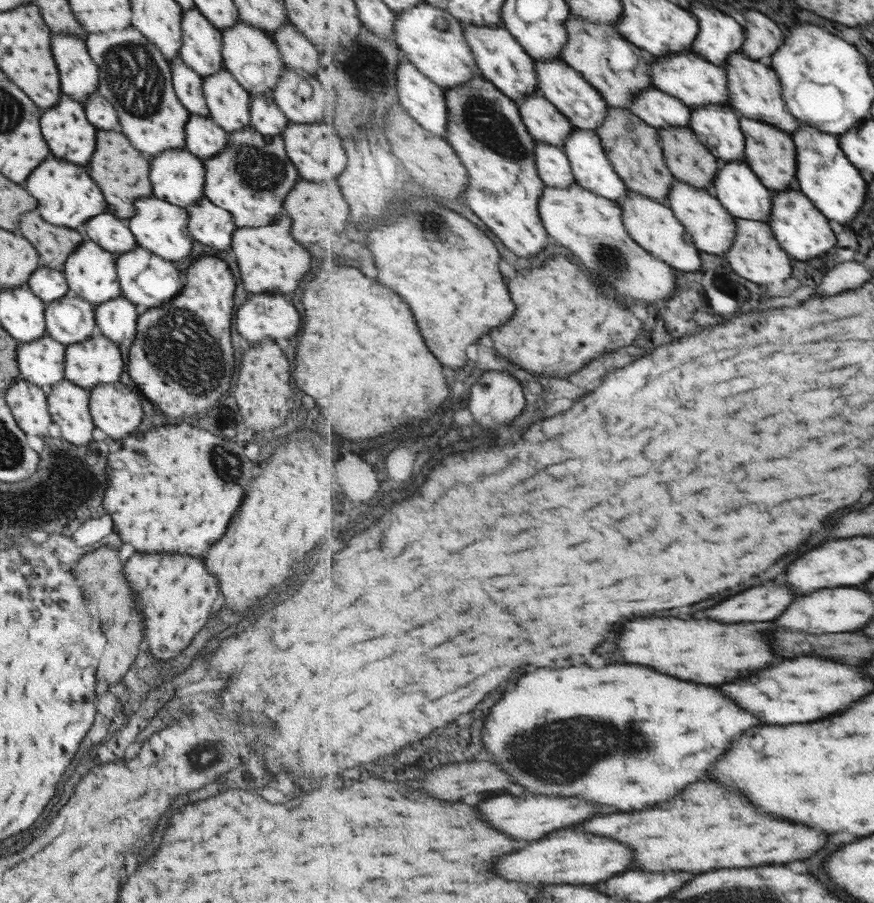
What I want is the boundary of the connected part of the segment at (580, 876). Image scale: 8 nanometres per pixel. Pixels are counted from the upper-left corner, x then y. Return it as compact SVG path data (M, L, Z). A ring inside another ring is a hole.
M557 830L557 834L549 834L549 838L545 840L531 842L523 850L499 858L497 862L493 862L493 870L503 878L517 882L593 884L627 870L631 862L633 862L633 852L611 838L601 838L585 832L577 834L575 830Z

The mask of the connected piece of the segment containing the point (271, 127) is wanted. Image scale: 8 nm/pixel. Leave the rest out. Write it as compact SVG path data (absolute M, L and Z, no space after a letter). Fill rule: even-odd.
M270 94L250 95L248 124L259 134L267 137L280 135L287 123Z

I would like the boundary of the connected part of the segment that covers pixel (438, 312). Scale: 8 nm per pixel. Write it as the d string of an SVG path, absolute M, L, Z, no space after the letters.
M411 198L401 212L401 216L393 218L385 226L373 226L367 230L367 236L361 231L360 246L377 260L379 282L397 290L397 294L413 306L413 314L417 314L417 322L421 322L421 332L425 334L433 354L437 354L445 366L463 368L469 360L467 346L477 342L483 334L489 334L491 328L503 326L517 310L499 270L499 250L495 242L471 220L445 208L437 200Z

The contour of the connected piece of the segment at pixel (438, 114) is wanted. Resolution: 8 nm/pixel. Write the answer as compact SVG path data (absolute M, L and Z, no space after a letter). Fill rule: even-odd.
M410 61L397 67L401 104L421 126L445 138L449 116L445 89L423 75Z

